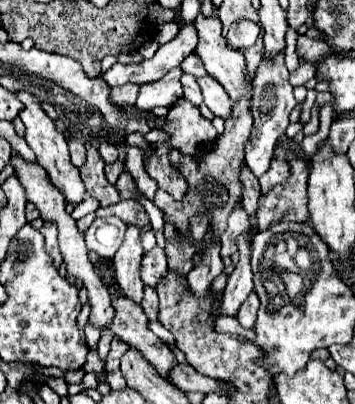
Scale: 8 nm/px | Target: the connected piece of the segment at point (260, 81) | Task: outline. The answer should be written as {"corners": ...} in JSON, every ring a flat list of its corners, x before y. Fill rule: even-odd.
{"corners":[[279,52,273,58,263,58,261,64,257,66,257,74,253,80,253,98,251,98,253,130,249,134,249,140,245,142,245,162,257,178,261,178,267,172,273,160,275,142,285,134,285,128,289,126,289,112,293,108,295,98,293,98,293,86,289,84,289,70,285,68,285,54]]}

